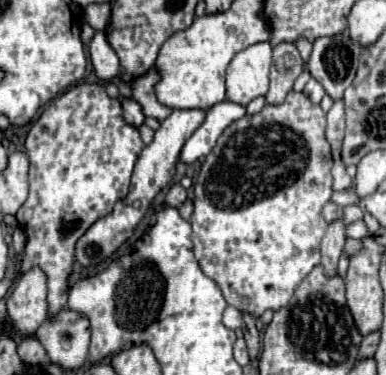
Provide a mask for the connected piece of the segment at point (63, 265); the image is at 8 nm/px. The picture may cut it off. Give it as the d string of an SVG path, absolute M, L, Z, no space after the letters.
M81 83L71 87L39 115L39 119L27 133L25 153L29 157L29 197L17 211L19 225L27 235L27 247L21 267L23 271L27 271L37 265L45 271L49 287L49 315L55 315L67 305L69 277L73 273L75 245L79 237L85 235L93 221L105 217L105 213L113 209L115 201L123 199L129 193L131 173L143 147L145 143L141 141L139 131L123 117L121 101L109 97L101 83Z

